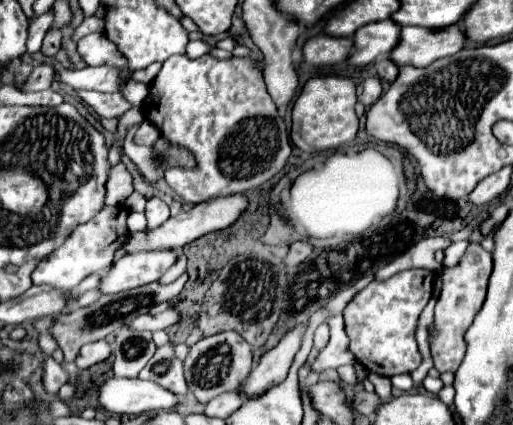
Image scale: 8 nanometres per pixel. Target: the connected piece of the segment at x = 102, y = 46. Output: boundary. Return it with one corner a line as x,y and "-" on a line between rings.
103,32
89,34
77,42
77,54
87,66
115,66
127,68
127,60
117,52
115,44
105,38

